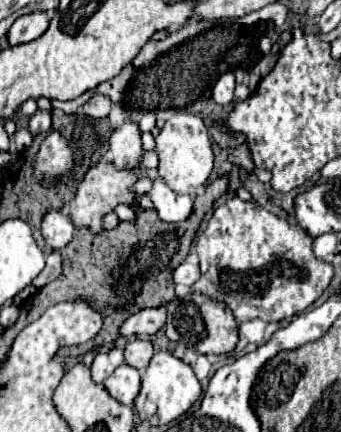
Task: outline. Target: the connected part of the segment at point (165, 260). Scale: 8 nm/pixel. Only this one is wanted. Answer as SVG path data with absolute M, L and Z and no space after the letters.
M228 174L216 178L206 186L206 192L196 196L192 216L180 224L162 222L156 210L142 210L136 206L136 220L134 222L120 222L114 230L104 230L102 234L92 236L88 228L80 228L70 244L60 250L62 252L62 274L44 286L30 304L20 308L18 326L26 326L38 316L44 314L46 308L58 302L74 302L86 300L94 310L102 312L102 330L96 336L94 344L110 344L120 338L120 326L126 318L136 314L142 308L168 304L174 300L174 284L172 274L174 270L186 260L190 244L196 236L196 230L212 208L214 200L220 198L228 190Z

